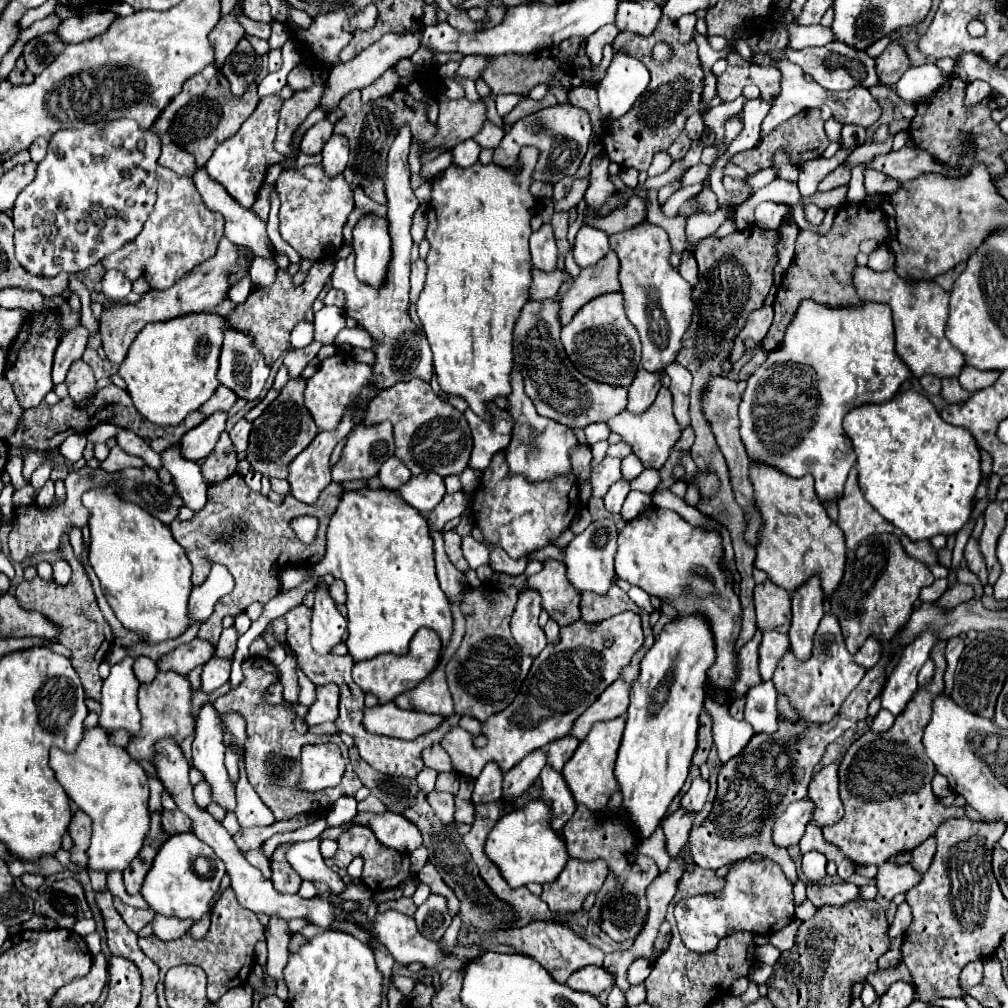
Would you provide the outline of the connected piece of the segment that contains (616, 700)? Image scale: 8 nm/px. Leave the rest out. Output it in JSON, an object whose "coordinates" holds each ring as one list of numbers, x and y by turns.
{"coordinates":[[616,680,616,684,612,684,612,688,608,688,608,692,604,692,604,696,600,696,600,700,596,700,596,704,592,704,592,708,584,712,584,716,580,716,580,720,576,720,572,734,578,740,584,740,594,722,622,716,628,710,628,704,630,704,630,684,626,680]]}

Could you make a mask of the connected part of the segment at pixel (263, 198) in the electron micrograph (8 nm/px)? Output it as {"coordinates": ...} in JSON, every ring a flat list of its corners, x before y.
{"coordinates":[[264,183,258,192,256,201,252,207,264,222,267,222,268,220,268,214,270,211,270,195,274,188,274,185]]}

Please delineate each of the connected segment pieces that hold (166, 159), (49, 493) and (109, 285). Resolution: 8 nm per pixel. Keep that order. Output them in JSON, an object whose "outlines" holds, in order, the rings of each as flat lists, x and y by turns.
{"outlines":[[[162,144,162,154,160,154,160,164,174,170,176,174,194,174,196,172,196,160,192,160,190,152,184,152,184,148,176,144]],[[48,480,43,488,37,493,35,503,39,507,48,507,51,505,55,493,55,483]],[[108,270,102,280,102,292,110,302,122,302,132,292,132,282,120,270]]]}

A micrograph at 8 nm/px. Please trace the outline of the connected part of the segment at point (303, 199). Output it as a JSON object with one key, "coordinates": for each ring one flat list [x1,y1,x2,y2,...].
{"coordinates":[[310,164,298,170,296,166,282,170,276,180,276,192,280,198,280,234,282,238,306,260,332,258,342,246,342,230,350,212,354,210,354,198,344,176,324,176,322,164]]}

